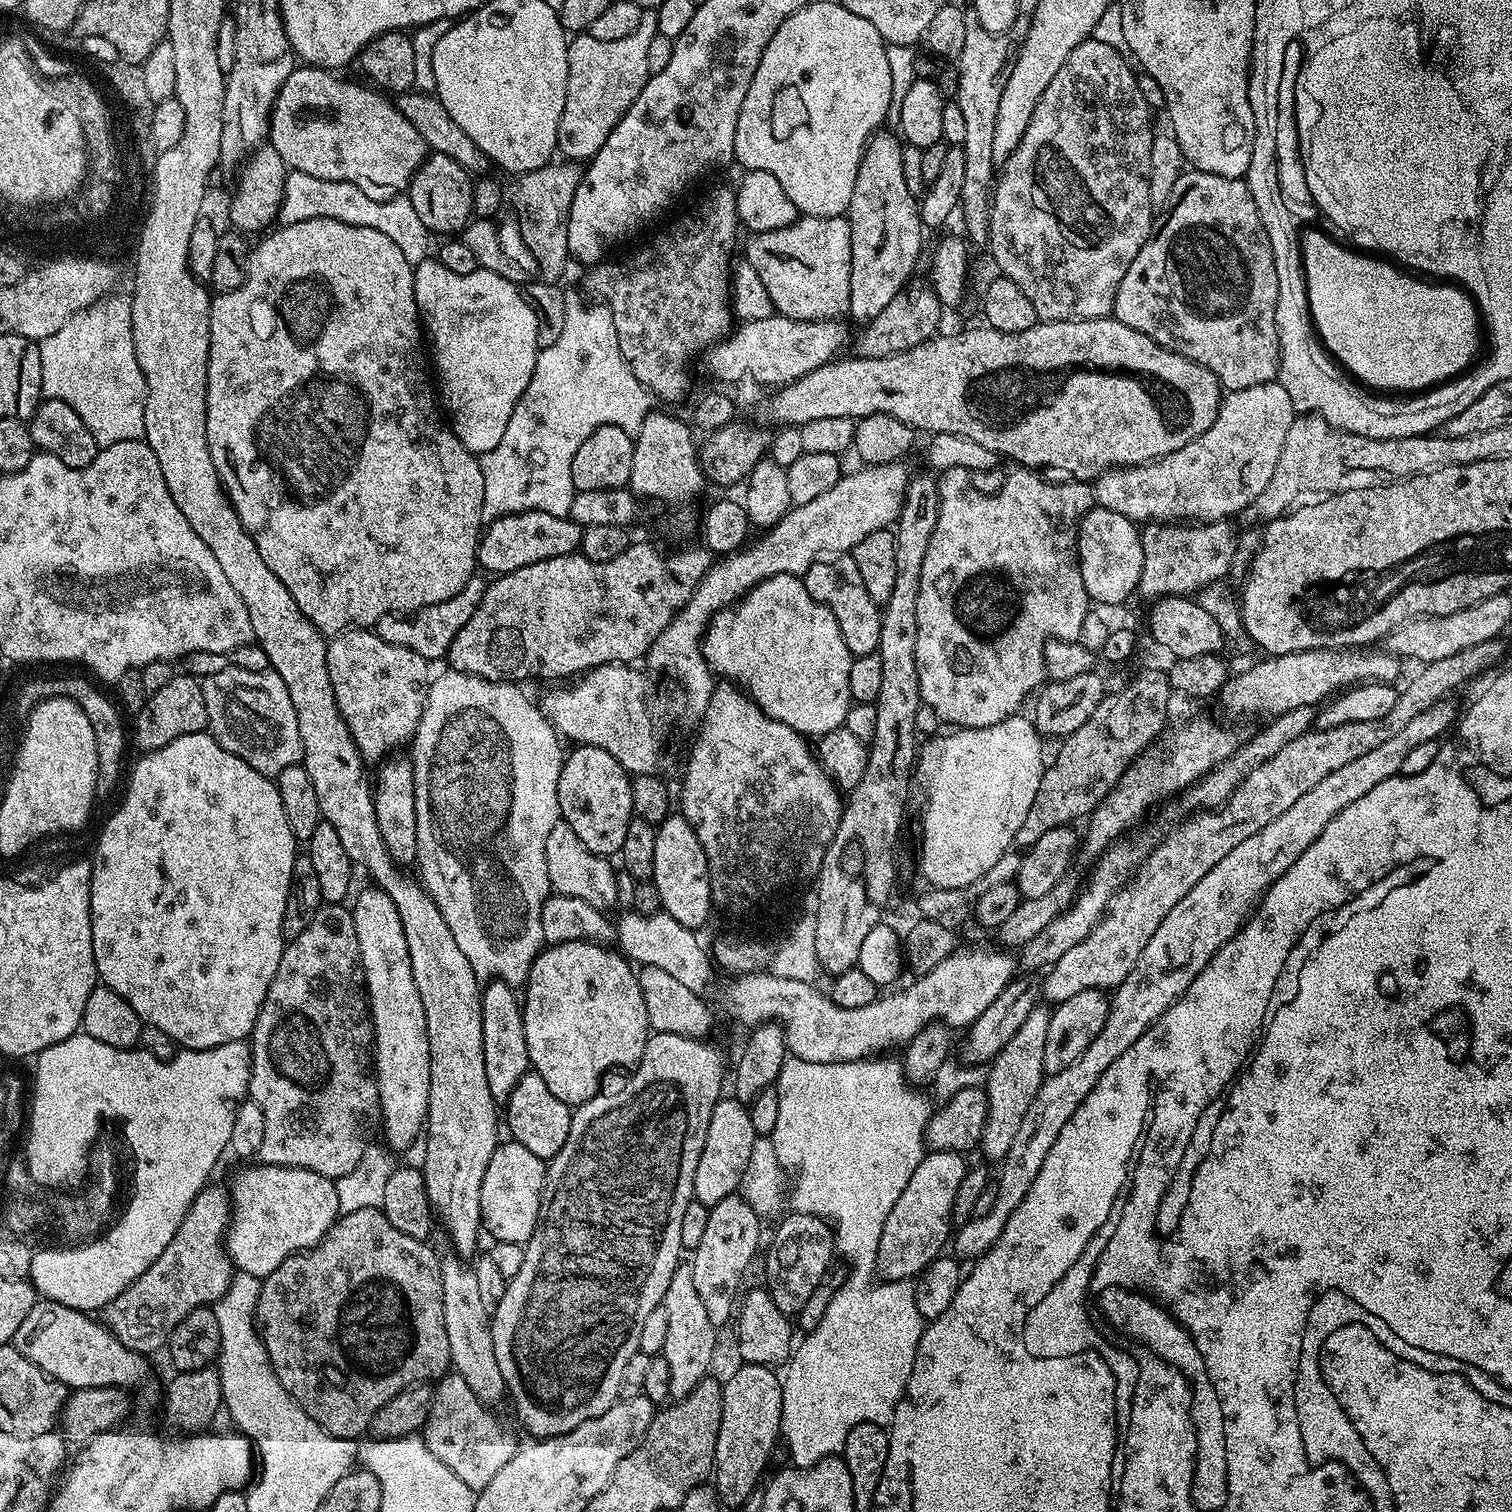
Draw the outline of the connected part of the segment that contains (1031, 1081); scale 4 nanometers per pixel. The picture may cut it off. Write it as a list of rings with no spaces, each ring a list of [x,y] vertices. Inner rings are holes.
[[[1038,1006],[1022,1022],[1018,1034],[1002,1046],[1002,1050],[987,1065],[986,1091],[988,1093],[988,1113],[984,1123],[984,1139],[982,1149],[984,1156],[993,1162],[1003,1160],[1006,1150],[1014,1143],[1014,1137],[1022,1127],[1022,1118],[1026,1118],[1026,1110],[1030,1110],[1030,1102],[1038,1094],[1045,1071],[1042,1054],[1046,1048],[1046,1030],[1050,1030],[1051,1011],[1047,1007]]]

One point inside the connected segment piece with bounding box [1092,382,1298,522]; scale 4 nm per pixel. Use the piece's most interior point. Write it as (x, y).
(1219, 473)

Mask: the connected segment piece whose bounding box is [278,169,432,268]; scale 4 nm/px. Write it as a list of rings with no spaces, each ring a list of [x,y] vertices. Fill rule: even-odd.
[[[291,169],[284,187],[279,221],[285,225],[318,217],[336,218],[348,225],[370,226],[371,229],[381,230],[382,234],[397,243],[398,250],[405,255],[406,262],[413,268],[429,257],[431,233],[423,225],[422,218],[415,213],[413,203],[407,196],[379,201],[370,198],[352,182],[320,179],[312,174],[302,174],[301,171]]]

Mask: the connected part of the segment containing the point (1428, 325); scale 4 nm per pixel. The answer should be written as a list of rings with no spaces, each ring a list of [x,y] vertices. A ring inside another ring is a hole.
[[[1320,232],[1302,236],[1308,305],[1312,308],[1312,323],[1325,348],[1361,385],[1372,390],[1393,388],[1396,394],[1416,394],[1461,375],[1477,359],[1476,347],[1480,340],[1482,344],[1482,320],[1471,295],[1463,288],[1448,282],[1429,282],[1401,270],[1387,259],[1368,256],[1351,247],[1343,248],[1329,236]]]

